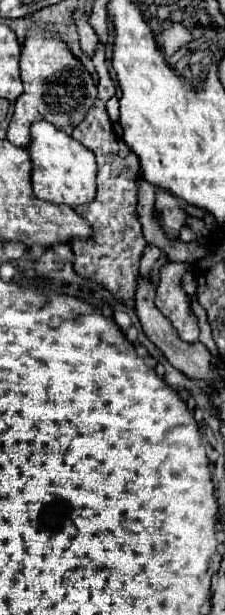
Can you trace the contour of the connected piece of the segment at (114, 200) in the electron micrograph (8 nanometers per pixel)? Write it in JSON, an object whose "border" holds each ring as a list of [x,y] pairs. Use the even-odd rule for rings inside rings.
{"border":[[[98,39],[98,47],[92,55],[92,61],[98,69],[100,81],[98,81],[98,97],[90,113],[84,117],[84,121],[74,129],[72,137],[78,139],[84,147],[94,151],[96,163],[98,163],[98,193],[96,199],[88,205],[74,207],[74,211],[80,217],[86,217],[86,221],[92,225],[92,235],[88,239],[74,239],[70,241],[72,253],[74,253],[74,269],[82,277],[94,279],[96,283],[104,285],[108,291],[114,293],[120,301],[130,301],[136,293],[138,285],[138,267],[140,259],[146,247],[146,239],[142,235],[142,225],[136,215],[138,207],[138,185],[140,185],[140,161],[136,153],[130,151],[126,143],[114,133],[112,121],[106,111],[106,101],[114,95],[114,83],[106,69],[106,55],[104,55],[104,43]]]}

